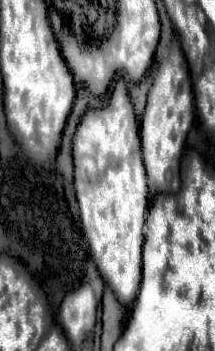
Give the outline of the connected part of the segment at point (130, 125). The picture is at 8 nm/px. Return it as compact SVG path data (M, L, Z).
M117 80L109 106L91 108L81 118L73 138L73 166L75 166L75 192L81 212L81 224L85 238L89 242L89 250L93 254L93 262L97 264L97 270L105 280L105 284L115 292L119 304L131 306L137 298L141 282L141 246L143 246L145 216L149 208L149 188L141 158L139 124L135 120L135 110L127 96L123 80Z

